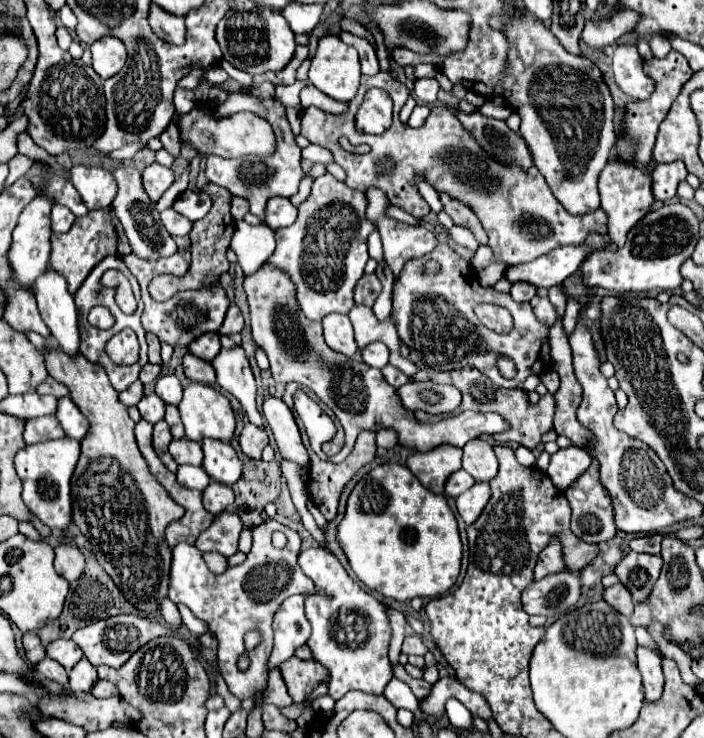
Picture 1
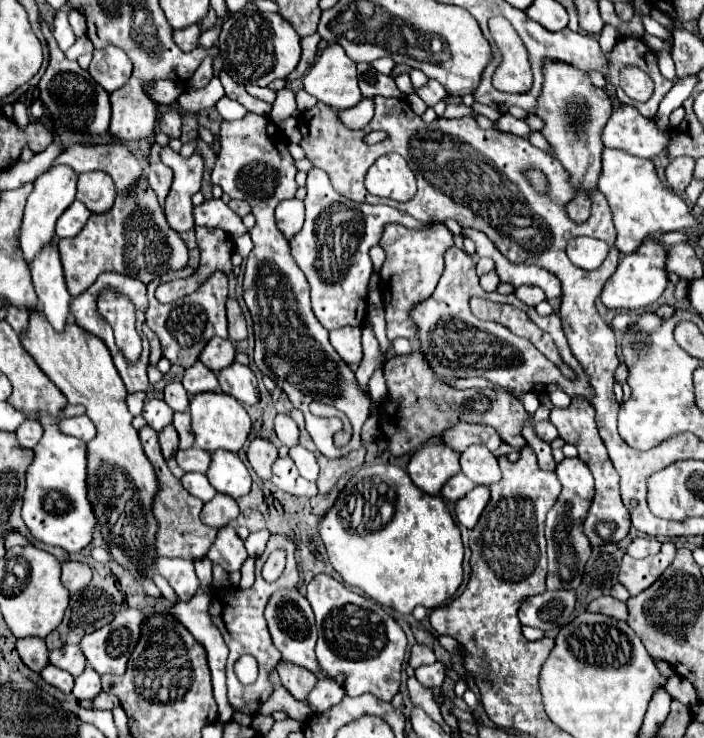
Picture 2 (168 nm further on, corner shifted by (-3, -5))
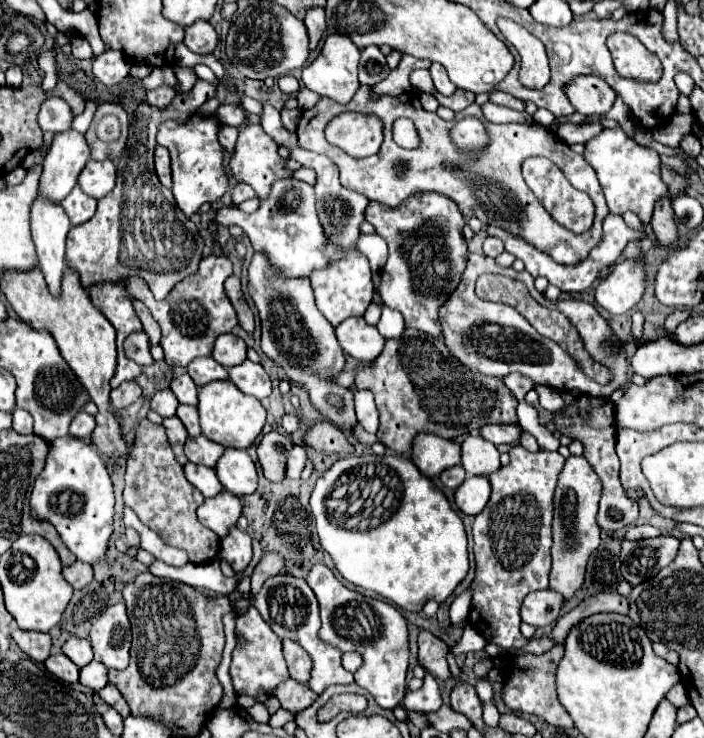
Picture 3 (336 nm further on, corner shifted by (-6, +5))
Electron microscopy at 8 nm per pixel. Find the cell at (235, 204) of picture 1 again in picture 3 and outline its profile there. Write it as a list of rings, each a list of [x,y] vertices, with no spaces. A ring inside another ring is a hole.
[[[235,184],[235,188],[231,190],[231,198],[233,198],[233,204],[241,204],[249,198],[255,198],[255,192],[247,184]]]

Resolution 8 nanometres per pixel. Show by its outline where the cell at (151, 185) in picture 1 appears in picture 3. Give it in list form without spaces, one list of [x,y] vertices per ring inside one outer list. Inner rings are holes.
[[[163,146],[155,148],[155,172],[157,172],[159,182],[165,188],[171,188],[171,158],[169,158],[167,148]]]

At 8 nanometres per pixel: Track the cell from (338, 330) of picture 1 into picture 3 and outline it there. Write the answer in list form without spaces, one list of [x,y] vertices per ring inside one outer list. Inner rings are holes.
[[[349,318],[341,322],[337,326],[337,340],[349,356],[367,362],[375,360],[385,346],[385,338],[363,318]]]

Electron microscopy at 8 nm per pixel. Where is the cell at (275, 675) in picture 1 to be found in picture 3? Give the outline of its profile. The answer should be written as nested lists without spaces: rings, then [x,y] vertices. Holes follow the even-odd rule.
[[[291,678],[275,690],[275,696],[279,698],[281,708],[291,712],[301,712],[303,708],[309,708],[317,700],[317,694],[307,684],[301,684]]]

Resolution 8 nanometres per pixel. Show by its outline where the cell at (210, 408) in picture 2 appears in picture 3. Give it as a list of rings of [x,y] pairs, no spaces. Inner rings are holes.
[[[229,380],[203,386],[199,390],[197,408],[203,434],[225,448],[247,448],[255,442],[255,438],[261,434],[265,426],[265,408],[261,406],[261,402],[253,396],[239,392],[239,388]]]

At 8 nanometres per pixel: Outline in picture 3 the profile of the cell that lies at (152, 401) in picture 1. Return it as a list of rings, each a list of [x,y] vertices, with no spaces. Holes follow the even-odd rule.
[[[169,388],[155,392],[155,396],[151,398],[151,410],[155,410],[163,418],[173,416],[175,410],[177,410],[177,406],[179,406],[179,402],[177,402],[175,394]]]

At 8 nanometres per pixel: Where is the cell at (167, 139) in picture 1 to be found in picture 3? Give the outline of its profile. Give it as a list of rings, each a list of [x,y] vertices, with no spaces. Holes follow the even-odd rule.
[[[167,86],[157,88],[157,90],[147,90],[147,102],[151,106],[157,106],[157,108],[167,108],[175,96],[177,96],[177,92],[173,88],[167,88]]]

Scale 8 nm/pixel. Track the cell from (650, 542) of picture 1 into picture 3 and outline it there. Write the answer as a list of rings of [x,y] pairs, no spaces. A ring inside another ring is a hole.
[[[631,526],[627,532],[625,532],[625,538],[627,540],[645,540],[645,538],[655,538],[655,536],[659,536],[661,532],[657,530],[657,528],[653,528],[653,526]]]

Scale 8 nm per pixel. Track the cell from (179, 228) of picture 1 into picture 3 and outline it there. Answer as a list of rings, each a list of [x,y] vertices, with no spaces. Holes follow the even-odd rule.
[[[191,116],[185,124],[165,122],[159,128],[157,144],[165,146],[171,154],[171,168],[173,168],[173,196],[177,206],[185,216],[193,216],[203,202],[219,200],[227,190],[227,174],[223,170],[223,148],[217,140],[219,122],[213,118]]]

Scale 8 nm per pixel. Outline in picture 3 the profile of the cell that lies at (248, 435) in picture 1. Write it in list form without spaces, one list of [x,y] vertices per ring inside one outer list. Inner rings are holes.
[[[269,432],[261,438],[259,446],[257,446],[257,456],[259,456],[259,464],[263,468],[263,474],[267,480],[271,482],[279,482],[285,476],[285,458],[289,448],[293,446],[291,438],[279,432]]]

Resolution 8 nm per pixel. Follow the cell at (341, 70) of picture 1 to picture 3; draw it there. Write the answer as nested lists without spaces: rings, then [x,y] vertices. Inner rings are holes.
[[[331,34],[327,36],[321,54],[303,68],[303,84],[305,88],[317,92],[319,96],[329,96],[331,100],[337,100],[339,104],[347,104],[355,92],[359,90],[359,78],[357,78],[357,64],[359,64],[359,48],[349,40],[349,36],[343,34]]]

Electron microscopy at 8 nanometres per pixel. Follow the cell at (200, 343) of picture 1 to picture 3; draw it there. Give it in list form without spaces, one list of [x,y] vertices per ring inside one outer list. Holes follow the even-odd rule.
[[[221,334],[215,340],[215,348],[213,348],[213,358],[217,362],[221,362],[225,368],[237,366],[247,358],[247,346],[239,336],[233,334]]]

